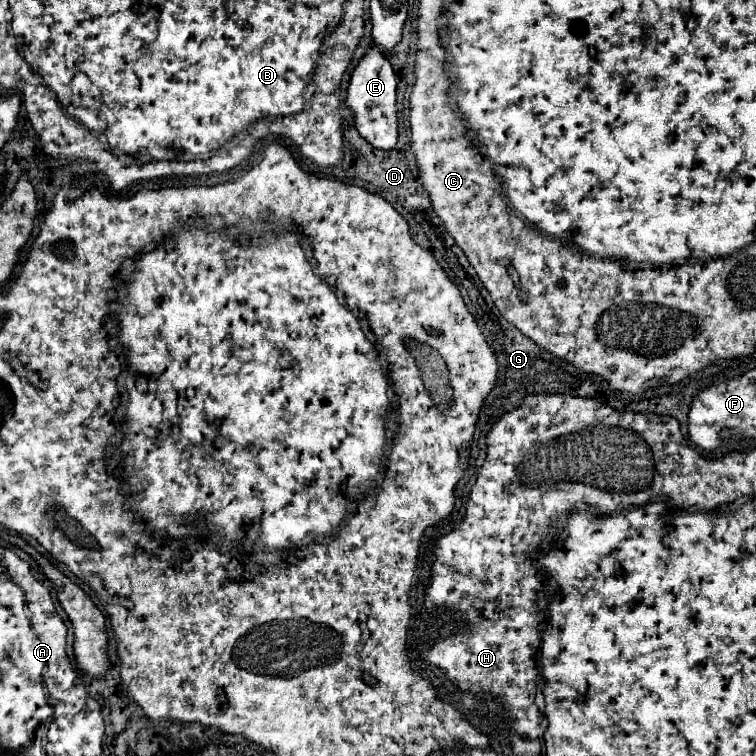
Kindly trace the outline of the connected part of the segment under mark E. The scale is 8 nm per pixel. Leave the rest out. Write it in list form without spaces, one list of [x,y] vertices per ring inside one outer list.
[[[372,46],[370,52],[360,60],[352,72],[346,104],[356,116],[356,128],[366,142],[380,150],[392,150],[398,142],[398,108],[396,108],[396,74],[390,62],[382,56],[378,46]]]

